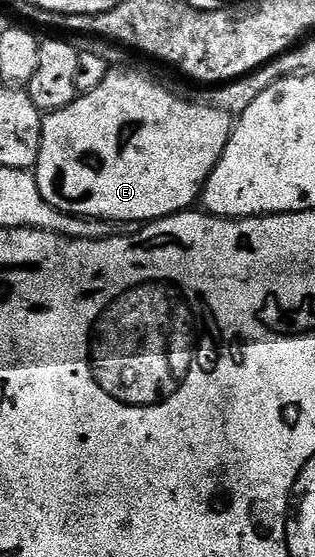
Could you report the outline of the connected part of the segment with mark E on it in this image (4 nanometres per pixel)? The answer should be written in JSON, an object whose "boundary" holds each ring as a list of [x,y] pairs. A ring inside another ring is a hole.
{"boundary":[[[111,69],[91,92],[80,94],[65,109],[57,109],[43,115],[41,149],[39,150],[39,159],[33,168],[33,174],[41,189],[41,197],[45,197],[45,201],[49,201],[49,205],[67,211],[70,215],[82,215],[85,219],[133,221],[140,225],[146,225],[156,219],[178,215],[180,211],[186,211],[196,206],[197,200],[202,196],[207,178],[213,173],[217,161],[221,161],[221,157],[225,153],[225,145],[229,141],[232,130],[232,116],[226,115],[224,111],[213,109],[206,102],[190,103],[187,99],[178,99],[173,92],[166,91],[161,84],[154,83],[149,76],[142,75],[139,71],[115,71],[115,69]]]}

